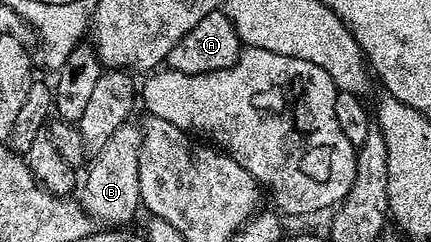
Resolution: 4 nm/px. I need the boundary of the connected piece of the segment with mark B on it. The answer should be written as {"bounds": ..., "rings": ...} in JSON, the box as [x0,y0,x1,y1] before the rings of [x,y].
{"bounds":[82,121,142,225],"rings":[[[127,121],[120,126],[106,141],[106,145],[95,152],[96,160],[89,162],[86,167],[88,176],[83,176],[82,191],[84,199],[82,206],[84,212],[93,221],[102,222],[104,225],[128,225],[136,215],[136,210],[141,210],[140,186],[138,185],[138,161],[140,160],[140,146],[142,145],[142,131],[132,121]]]}

